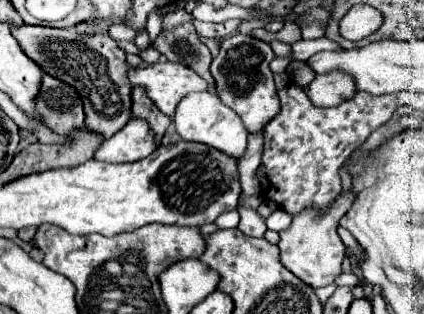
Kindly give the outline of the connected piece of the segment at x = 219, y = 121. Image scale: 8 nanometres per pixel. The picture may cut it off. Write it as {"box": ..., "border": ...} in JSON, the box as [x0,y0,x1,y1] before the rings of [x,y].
{"box":[175,92,247,160],"border":[[[191,92],[185,96],[177,106],[175,126],[183,140],[207,144],[219,152],[225,152],[227,156],[233,156],[235,160],[241,160],[247,152],[247,130],[241,118],[231,108],[221,104],[221,100],[211,92]]]}

